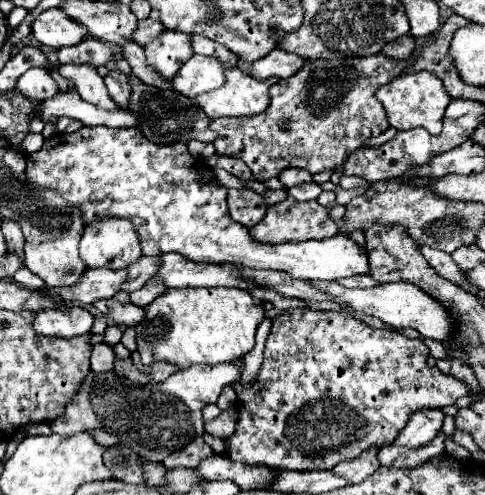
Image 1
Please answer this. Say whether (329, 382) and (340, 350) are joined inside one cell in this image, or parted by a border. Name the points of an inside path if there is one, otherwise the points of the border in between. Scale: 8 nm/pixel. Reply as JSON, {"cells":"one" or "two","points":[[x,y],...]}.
{"cells":"one","points":[[330,367]]}

